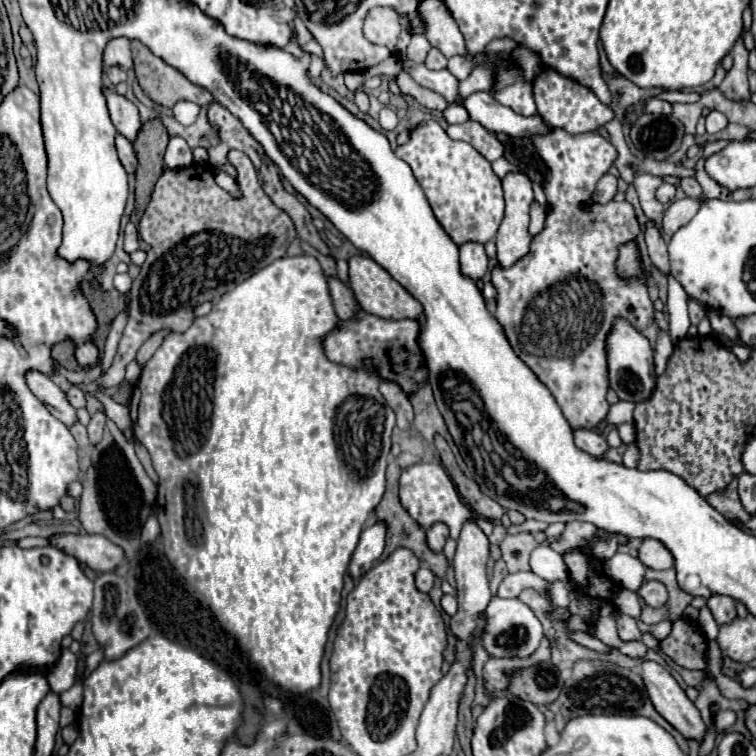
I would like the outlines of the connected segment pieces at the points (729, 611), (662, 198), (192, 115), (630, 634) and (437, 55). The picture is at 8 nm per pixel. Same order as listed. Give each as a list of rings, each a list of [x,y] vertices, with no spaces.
[[[711,596],[707,600],[707,606],[715,618],[717,624],[729,624],[731,620],[737,618],[737,610],[735,610],[735,600],[729,596]]]
[[[663,182],[663,184],[659,186],[659,190],[657,190],[657,200],[659,200],[661,204],[667,204],[667,202],[675,200],[675,186]]]
[[[179,102],[173,106],[173,112],[175,112],[175,118],[177,122],[181,124],[193,124],[197,120],[197,114],[199,114],[199,106],[193,104],[193,102]]]
[[[619,610],[613,612],[613,618],[615,618],[615,622],[617,622],[617,634],[619,634],[619,638],[621,638],[623,642],[641,640],[641,632],[639,632],[639,628],[637,628],[635,618],[631,618],[631,616],[627,616],[627,614],[619,612]]]
[[[431,48],[427,58],[425,58],[425,66],[431,68],[431,70],[445,70],[447,68],[447,58],[437,48]]]

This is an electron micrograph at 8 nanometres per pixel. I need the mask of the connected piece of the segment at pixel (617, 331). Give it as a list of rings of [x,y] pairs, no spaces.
[[[623,318],[615,320],[611,332],[607,334],[607,368],[609,368],[609,388],[617,392],[619,400],[643,402],[657,382],[653,348],[649,340],[631,324],[627,324],[627,320]]]

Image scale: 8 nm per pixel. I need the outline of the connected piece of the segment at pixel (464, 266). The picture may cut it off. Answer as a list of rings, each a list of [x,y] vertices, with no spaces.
[[[467,242],[459,248],[459,264],[463,276],[471,280],[481,280],[483,274],[487,272],[487,254],[483,250],[483,244]]]

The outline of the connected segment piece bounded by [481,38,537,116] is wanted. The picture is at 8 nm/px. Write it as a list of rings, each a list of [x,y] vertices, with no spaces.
[[[499,38],[491,40],[487,48],[481,52],[485,62],[491,64],[493,70],[493,86],[491,96],[503,104],[515,110],[517,114],[529,116],[537,114],[533,94],[531,94],[531,82],[525,80],[523,68],[513,58],[513,52],[519,48],[515,40]]]

